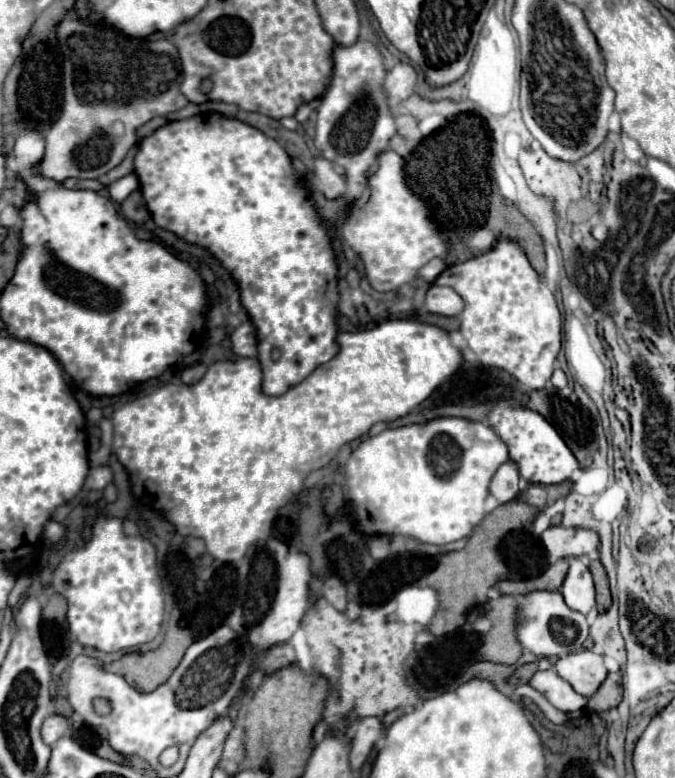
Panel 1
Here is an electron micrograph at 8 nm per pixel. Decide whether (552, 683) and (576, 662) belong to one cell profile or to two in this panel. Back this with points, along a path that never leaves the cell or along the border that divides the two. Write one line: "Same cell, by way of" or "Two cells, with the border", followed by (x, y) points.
Two cells, with the border (553, 668), (565, 681), (571, 684), (571, 687), (577, 693), (589, 698)

